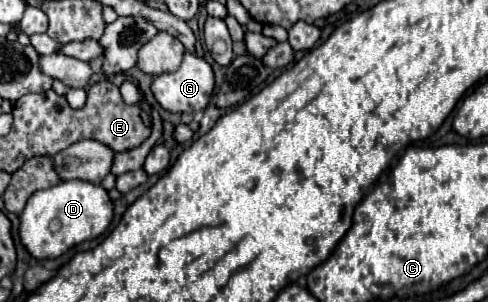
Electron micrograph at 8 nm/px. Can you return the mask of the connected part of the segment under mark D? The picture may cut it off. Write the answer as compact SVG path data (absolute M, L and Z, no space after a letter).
M84 180L60 182L46 190L36 190L28 198L24 212L20 214L20 242L38 260L58 258L68 248L104 234L110 226L112 214L112 200L100 184L90 184Z

